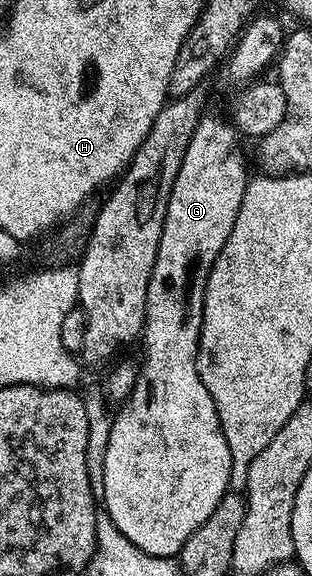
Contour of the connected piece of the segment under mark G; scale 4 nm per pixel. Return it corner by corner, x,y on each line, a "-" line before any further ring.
203,115
192,132
168,199
159,250
148,279
146,320
140,334
142,353
146,358
138,365
138,377
132,391
119,408
123,409
113,414
108,447
104,451
100,497
106,500
106,513
121,536
153,557
177,558
196,527
216,511
220,499
231,488
232,455
228,451
228,439
224,439
216,403
212,403
212,395
208,395
208,387
204,387
198,374
196,358
206,280
238,221
248,180
246,161
242,158
238,140
238,130
222,117

